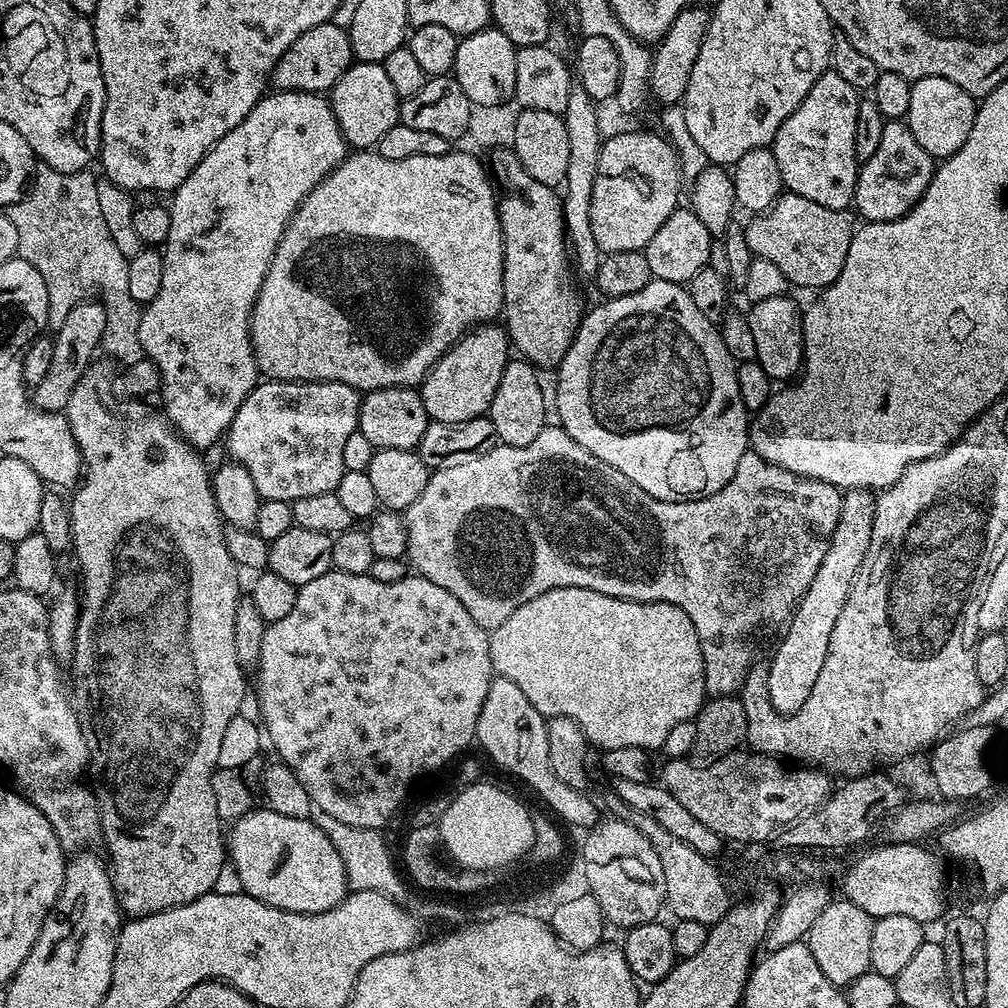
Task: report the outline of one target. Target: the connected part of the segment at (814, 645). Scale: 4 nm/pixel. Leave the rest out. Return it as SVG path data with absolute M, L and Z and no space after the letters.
M850 488L843 493L840 521L838 526L834 526L834 534L827 537L822 566L818 566L814 582L804 591L804 597L791 613L787 621L788 629L785 630L772 661L767 661L766 664L768 697L775 712L791 714L799 710L802 702L806 702L814 682L818 682L818 670L822 670L822 662L826 660L834 622L838 614L842 614L842 606L846 606L846 598L850 598L850 586L854 586L854 578L858 578L866 550L870 550L875 513L876 496L869 489Z

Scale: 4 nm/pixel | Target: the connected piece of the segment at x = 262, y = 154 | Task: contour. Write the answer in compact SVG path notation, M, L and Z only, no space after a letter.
M279 90L273 91L273 93L273 96L268 94L261 98L252 107L250 114L246 114L246 118L242 122L238 122L238 126L234 126L234 130L230 130L230 134L226 134L226 138L218 141L202 158L202 162L198 162L198 166L194 166L194 170L186 178L186 182L182 182L182 186L176 188L171 197L172 204L170 203L170 234L167 244L163 245L162 248L164 257L162 286L156 297L139 313L141 316L138 316L138 336L144 347L144 355L156 363L156 368L160 372L165 408L163 411L166 413L166 419L182 437L183 443L197 450L205 450L204 448L218 443L219 440L221 443L228 427L234 422L234 414L238 414L238 406L242 406L244 399L256 387L258 369L256 355L252 352L250 335L252 307L256 305L256 296L270 270L276 247L285 228L291 222L292 215L296 213L296 209L304 201L304 197L309 196L314 190L314 186L318 186L333 168L342 163L346 155L344 136L340 133L340 127L332 113L331 103L323 95L314 92L282 92Z

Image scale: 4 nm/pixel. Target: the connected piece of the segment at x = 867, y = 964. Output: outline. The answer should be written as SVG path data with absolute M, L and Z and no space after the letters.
M846 898L839 899L829 899L825 904L814 926L810 926L806 943L810 954L814 954L814 962L818 962L822 974L826 974L826 978L830 978L832 984L847 986L853 984L863 972L871 969L870 938L874 917L866 914L862 906Z

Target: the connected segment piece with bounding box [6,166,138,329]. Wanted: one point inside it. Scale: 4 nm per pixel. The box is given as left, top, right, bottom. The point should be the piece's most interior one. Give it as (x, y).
(60, 228)

